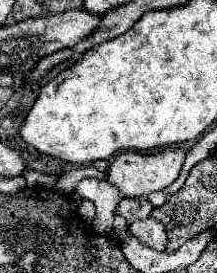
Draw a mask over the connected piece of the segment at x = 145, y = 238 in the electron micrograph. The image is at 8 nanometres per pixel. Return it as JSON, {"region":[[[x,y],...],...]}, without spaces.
{"region":[[[147,218],[147,220],[137,220],[131,224],[131,232],[147,246],[155,248],[157,251],[164,251],[167,246],[167,234],[164,226],[157,220]]]}

